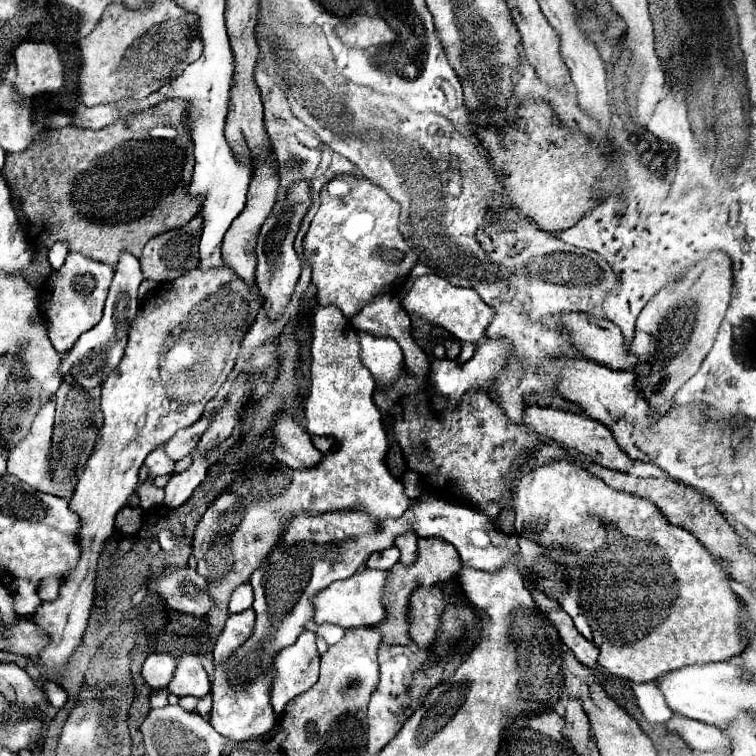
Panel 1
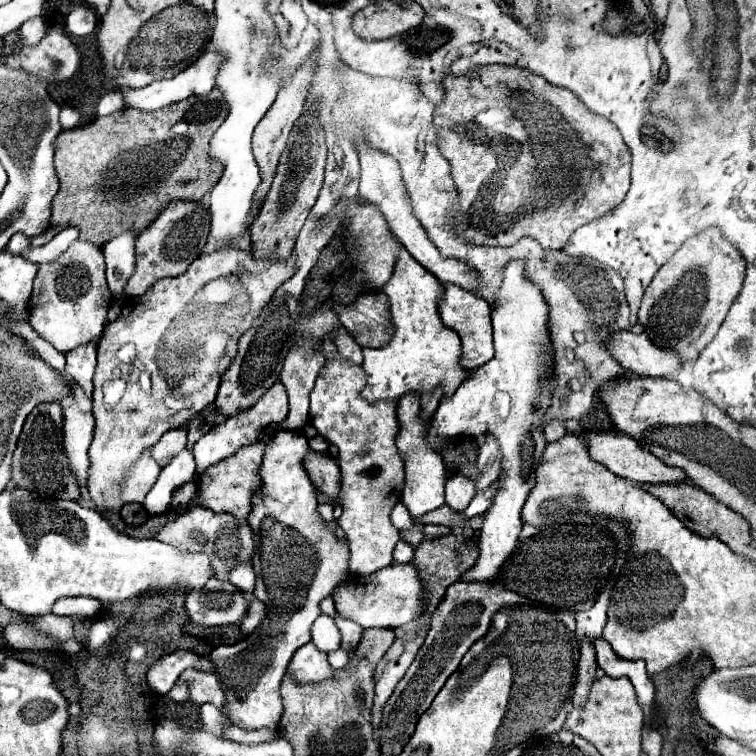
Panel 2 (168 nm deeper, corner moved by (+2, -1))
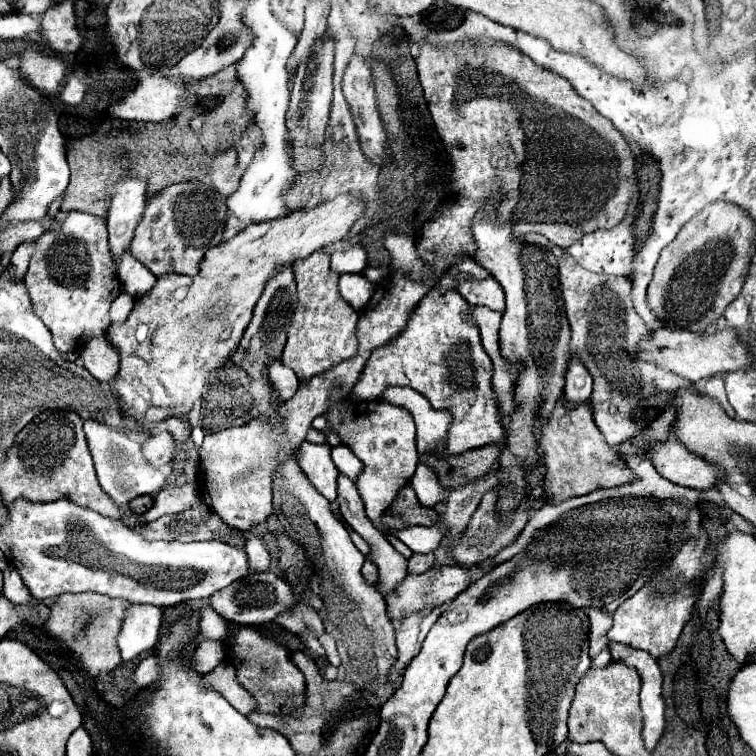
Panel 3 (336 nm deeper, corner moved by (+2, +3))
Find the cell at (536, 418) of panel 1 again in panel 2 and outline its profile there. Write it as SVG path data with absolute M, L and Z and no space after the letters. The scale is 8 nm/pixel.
M587 432L587 440L591 440L591 458L599 460L603 466L611 468L617 476L623 476L631 482L639 482L639 484L687 482L687 474L681 468L665 464L655 454L641 448L637 440L631 440L631 436L621 436L613 432Z

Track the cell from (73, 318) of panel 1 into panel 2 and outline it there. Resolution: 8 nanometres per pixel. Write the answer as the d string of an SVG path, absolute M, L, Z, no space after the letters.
M77 238L55 262L39 264L29 302L29 324L59 352L67 354L103 334L111 304L113 296L107 288L101 248Z

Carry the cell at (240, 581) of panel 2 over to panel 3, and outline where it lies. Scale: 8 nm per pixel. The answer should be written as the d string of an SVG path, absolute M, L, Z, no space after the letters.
M253 536L253 538L247 540L245 552L247 552L247 560L249 560L249 564L251 564L251 568L253 568L255 572L263 572L263 570L269 568L271 556L269 556L265 544L263 544L257 536Z

